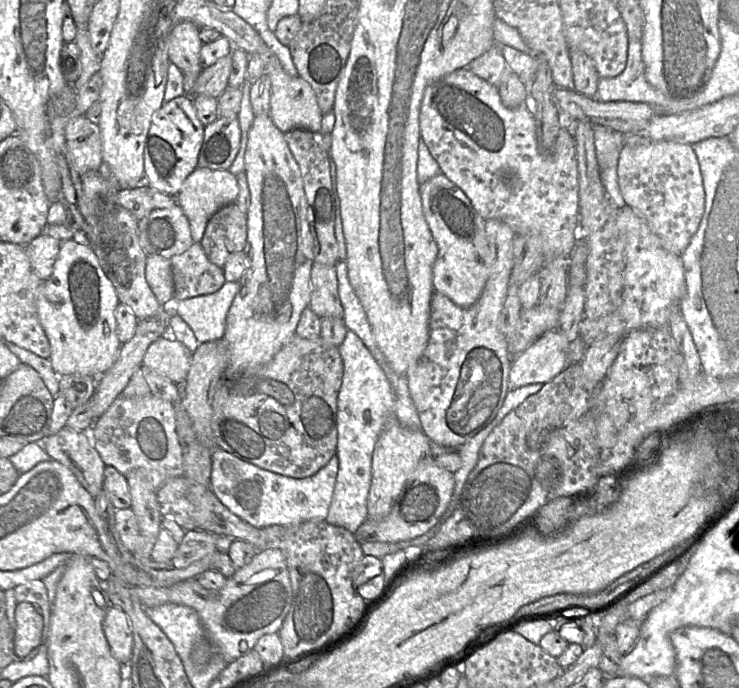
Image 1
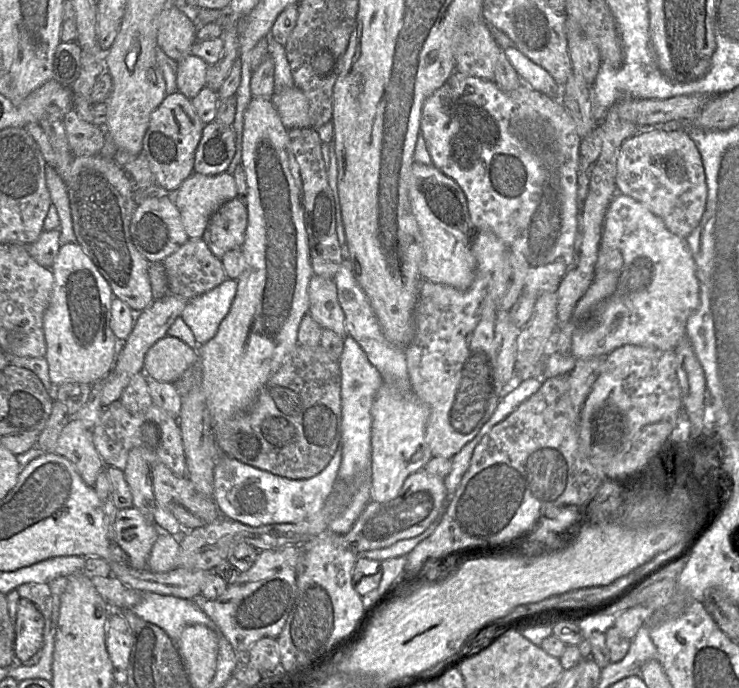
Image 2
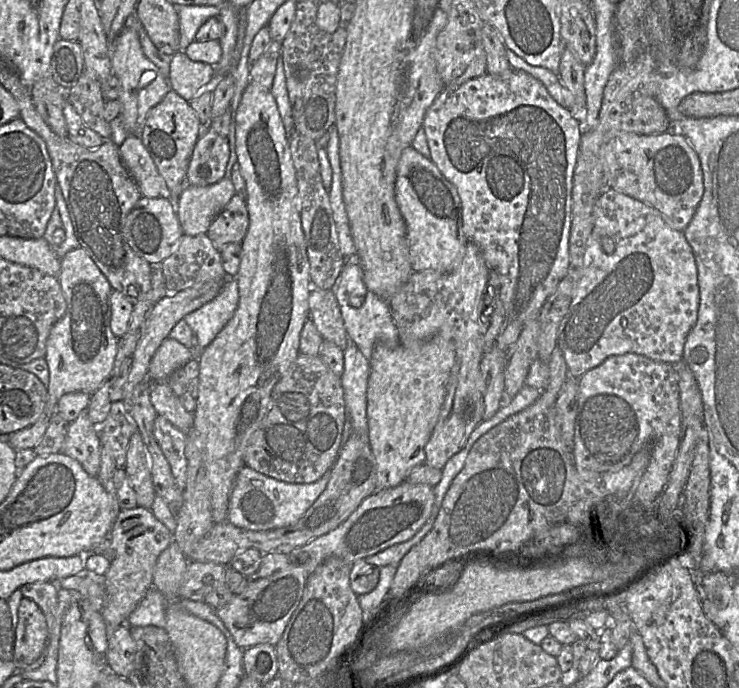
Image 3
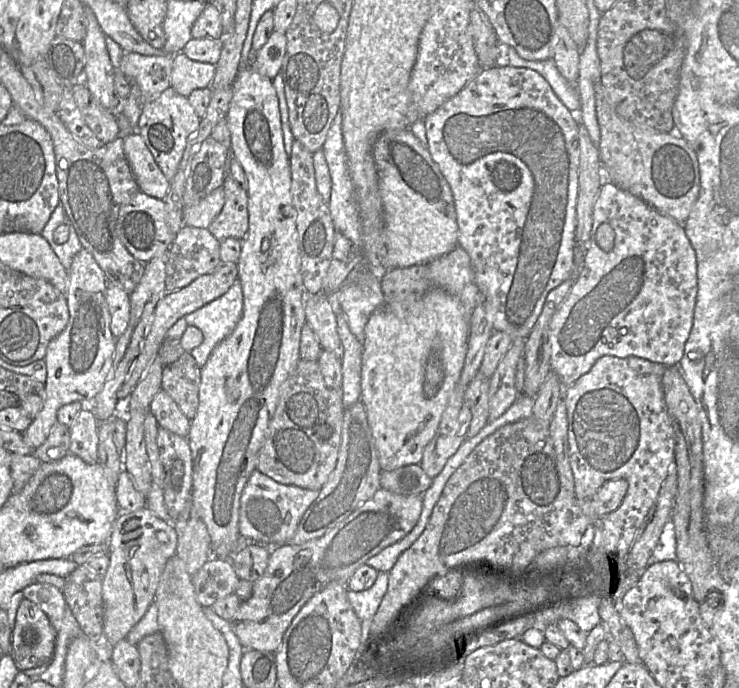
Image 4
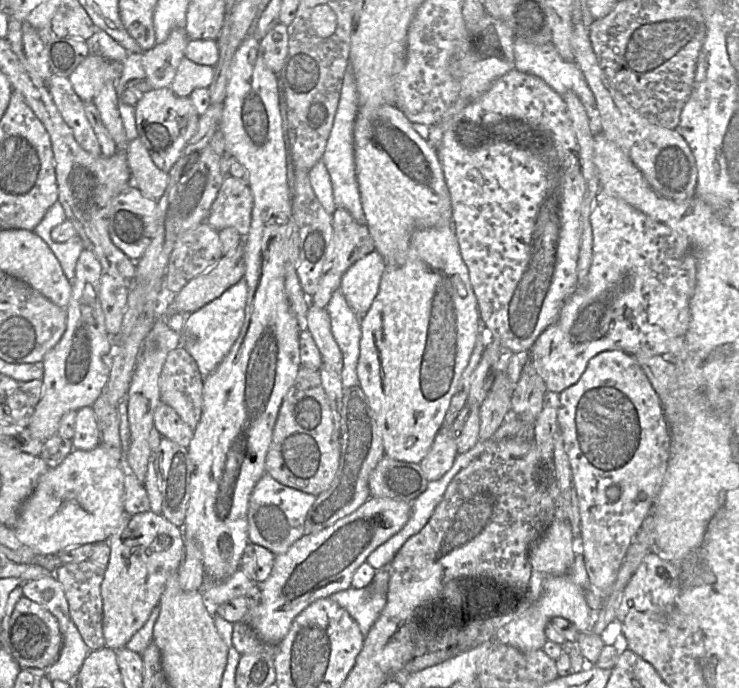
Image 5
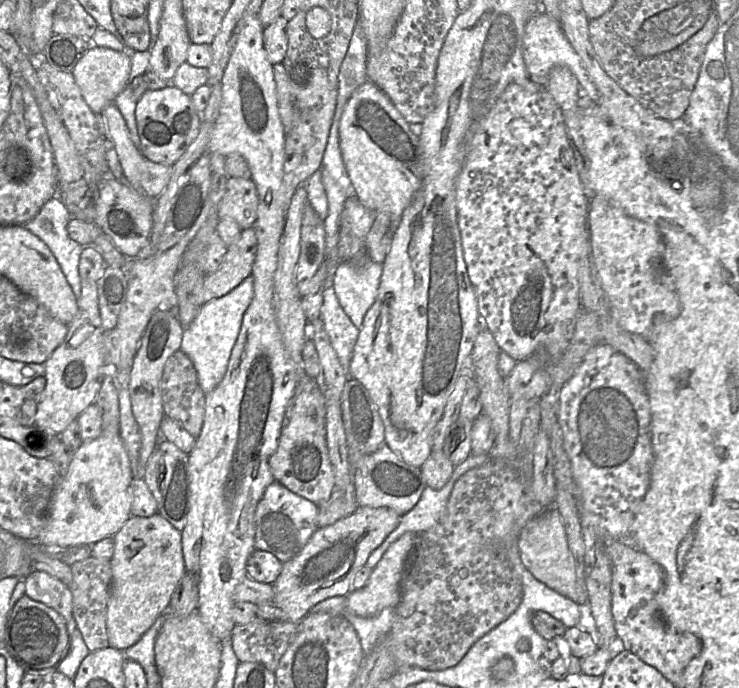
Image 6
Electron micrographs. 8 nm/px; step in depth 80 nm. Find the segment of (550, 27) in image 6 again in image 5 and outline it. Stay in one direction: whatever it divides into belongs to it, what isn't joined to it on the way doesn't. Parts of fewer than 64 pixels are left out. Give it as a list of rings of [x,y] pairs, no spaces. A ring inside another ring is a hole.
[[[515,39],[513,50],[515,61],[514,69],[539,77],[561,96],[566,92],[575,93],[579,97],[586,111],[589,122],[594,124],[598,133],[601,132],[601,123],[599,119],[599,112],[595,104],[595,97],[584,77],[583,72],[574,61],[564,60],[559,55],[552,42],[543,45],[535,45],[524,42],[521,39]]]

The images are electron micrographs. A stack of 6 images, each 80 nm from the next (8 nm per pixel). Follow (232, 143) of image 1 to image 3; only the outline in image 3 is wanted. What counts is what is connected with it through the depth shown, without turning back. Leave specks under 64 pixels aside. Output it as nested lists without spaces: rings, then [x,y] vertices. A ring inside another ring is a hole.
[[[210,128],[204,129],[191,154],[186,184],[209,186],[220,181],[225,177],[229,155],[228,137],[220,136]]]

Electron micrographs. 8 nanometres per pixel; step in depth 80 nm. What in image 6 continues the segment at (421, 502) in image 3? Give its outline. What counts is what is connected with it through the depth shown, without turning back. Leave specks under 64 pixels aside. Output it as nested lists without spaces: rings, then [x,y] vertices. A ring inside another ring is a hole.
[[[358,507],[354,513],[334,524],[318,528],[301,551],[283,563],[274,587],[274,603],[293,623],[299,623],[319,602],[346,596],[352,590],[355,574],[367,562],[370,554],[398,526],[401,516],[386,507]]]

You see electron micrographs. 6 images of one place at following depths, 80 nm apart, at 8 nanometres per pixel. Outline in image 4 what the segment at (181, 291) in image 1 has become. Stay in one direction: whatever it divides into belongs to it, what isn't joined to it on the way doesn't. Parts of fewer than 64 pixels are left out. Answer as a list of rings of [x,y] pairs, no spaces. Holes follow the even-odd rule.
[[[183,225],[167,251],[166,291],[180,290],[220,263],[220,242],[208,228]]]

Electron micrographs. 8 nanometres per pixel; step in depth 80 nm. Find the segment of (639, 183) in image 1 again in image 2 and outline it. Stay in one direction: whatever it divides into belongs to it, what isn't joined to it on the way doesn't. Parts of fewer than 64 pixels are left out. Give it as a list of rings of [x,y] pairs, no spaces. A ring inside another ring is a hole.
[[[643,127],[619,149],[615,184],[621,194],[646,206],[673,234],[686,239],[705,210],[707,186],[698,149],[686,130]]]

